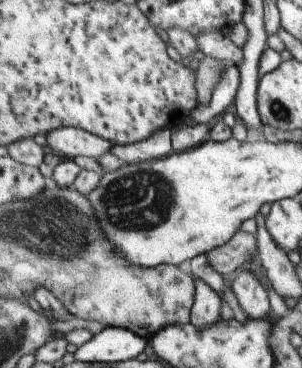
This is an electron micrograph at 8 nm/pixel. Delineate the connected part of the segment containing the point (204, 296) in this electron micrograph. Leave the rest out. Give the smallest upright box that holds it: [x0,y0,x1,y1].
[191,278,224,328]

